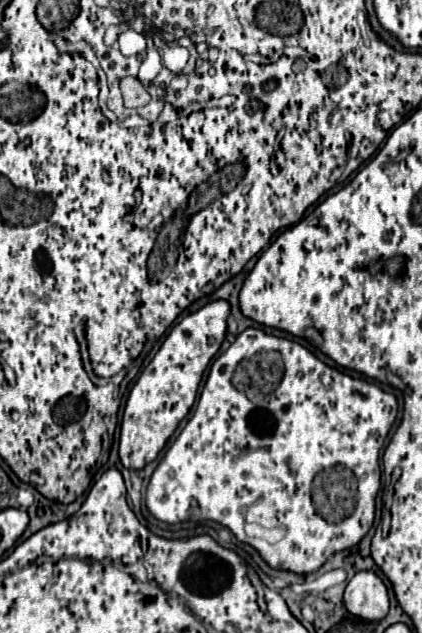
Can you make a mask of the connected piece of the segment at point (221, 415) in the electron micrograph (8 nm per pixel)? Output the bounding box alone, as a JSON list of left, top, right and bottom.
[145,328,397,574]

